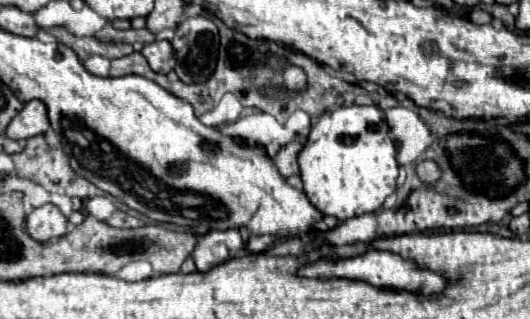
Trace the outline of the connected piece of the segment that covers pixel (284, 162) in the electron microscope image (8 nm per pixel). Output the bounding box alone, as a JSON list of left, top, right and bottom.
[272,140,302,178]

